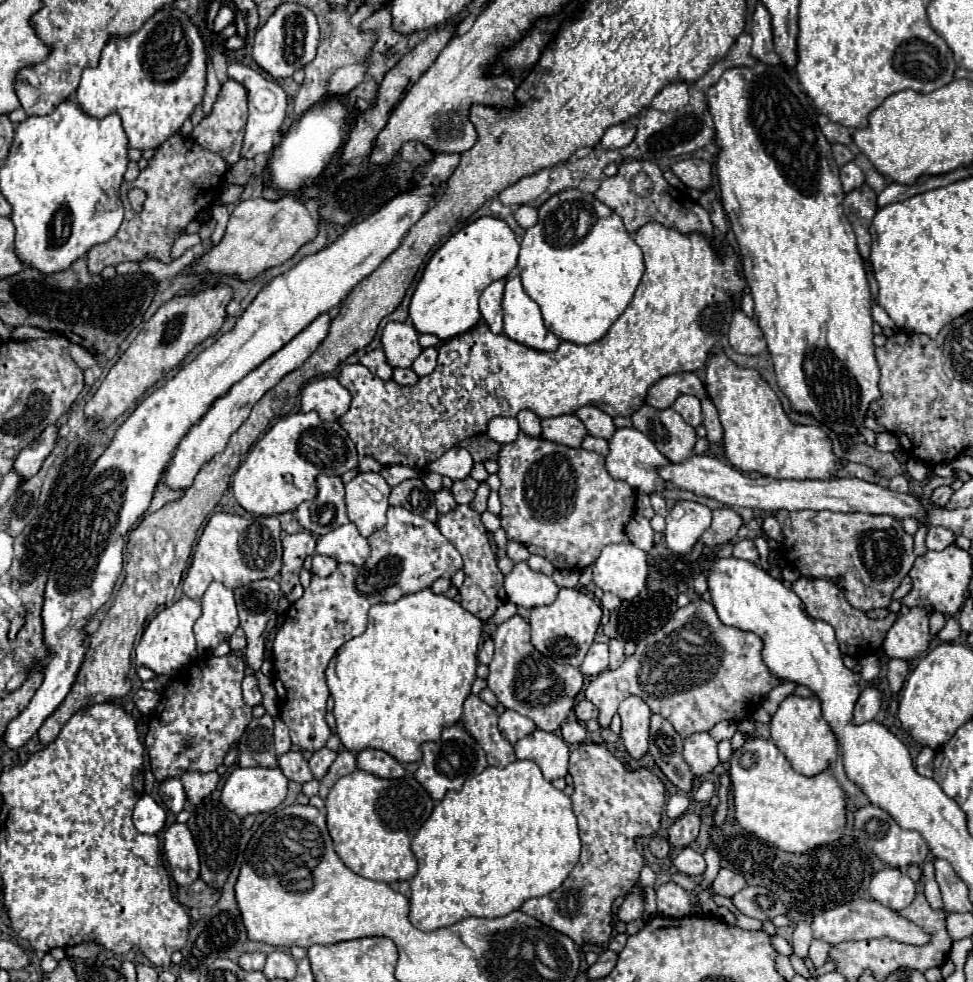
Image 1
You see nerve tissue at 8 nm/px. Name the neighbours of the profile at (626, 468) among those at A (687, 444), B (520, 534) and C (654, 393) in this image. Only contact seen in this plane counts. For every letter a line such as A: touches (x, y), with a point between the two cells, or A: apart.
A: touches (652, 442)
B: touches (617, 478)
C: apart

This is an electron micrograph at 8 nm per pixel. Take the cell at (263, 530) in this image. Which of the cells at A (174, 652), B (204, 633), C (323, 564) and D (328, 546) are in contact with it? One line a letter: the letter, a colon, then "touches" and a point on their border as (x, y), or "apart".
A: touches (191, 598)
B: touches (218, 582)
C: apart
D: apart

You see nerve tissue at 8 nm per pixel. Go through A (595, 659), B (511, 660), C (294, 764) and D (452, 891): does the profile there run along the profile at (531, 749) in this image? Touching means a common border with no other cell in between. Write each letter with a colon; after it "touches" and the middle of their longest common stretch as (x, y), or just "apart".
A: apart
B: touches (547, 730)
C: apart
D: touches (538, 767)

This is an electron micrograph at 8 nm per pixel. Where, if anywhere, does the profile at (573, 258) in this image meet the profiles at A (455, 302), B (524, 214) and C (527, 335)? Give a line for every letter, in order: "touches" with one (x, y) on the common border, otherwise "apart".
A: touches (517, 256)
B: touches (536, 221)
C: touches (538, 306)

